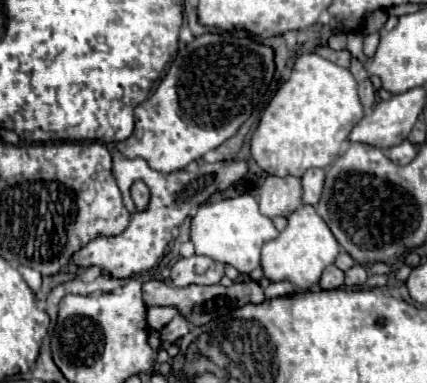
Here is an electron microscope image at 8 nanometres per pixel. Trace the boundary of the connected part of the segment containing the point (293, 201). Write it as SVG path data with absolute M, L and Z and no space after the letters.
M268 175L260 187L260 211L266 217L288 217L302 205L302 183L298 177Z

